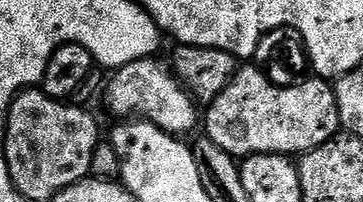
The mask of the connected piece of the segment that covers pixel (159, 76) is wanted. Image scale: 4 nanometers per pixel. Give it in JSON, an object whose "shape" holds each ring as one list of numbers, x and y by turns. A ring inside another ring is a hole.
{"shape":[[149,56,136,62,128,62,128,66,117,69,110,80,110,85,106,88,106,104,114,112,119,112,119,117,133,118,135,120,147,120,149,124,154,124,160,130,169,132,172,136,185,137,185,132,190,132,200,124,200,108,193,96,183,88,174,74,174,69,169,63,158,60,154,56]]}

